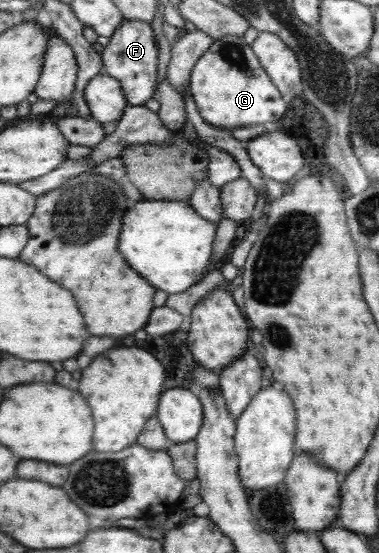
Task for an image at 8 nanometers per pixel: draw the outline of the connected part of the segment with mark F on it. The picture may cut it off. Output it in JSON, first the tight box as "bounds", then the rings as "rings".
{"bounds":[101,19,159,104],"rings":[[[124,19],[104,47],[101,57],[103,73],[119,81],[128,104],[145,104],[153,97],[157,84],[159,45],[149,22]]]}

